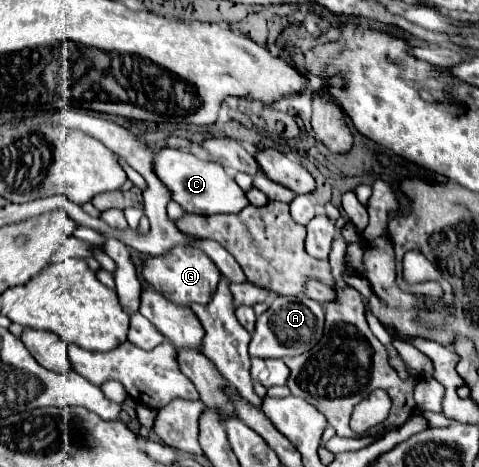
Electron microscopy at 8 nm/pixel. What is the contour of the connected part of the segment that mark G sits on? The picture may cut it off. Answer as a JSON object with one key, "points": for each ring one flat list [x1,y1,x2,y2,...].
{"points":[[174,247,164,255,156,255,144,263,142,275,146,283,156,287,156,291,162,291,164,297,178,305,190,305,190,303,208,303,212,293,216,291,216,283,220,279,218,267,210,261,206,253,194,247]]}

